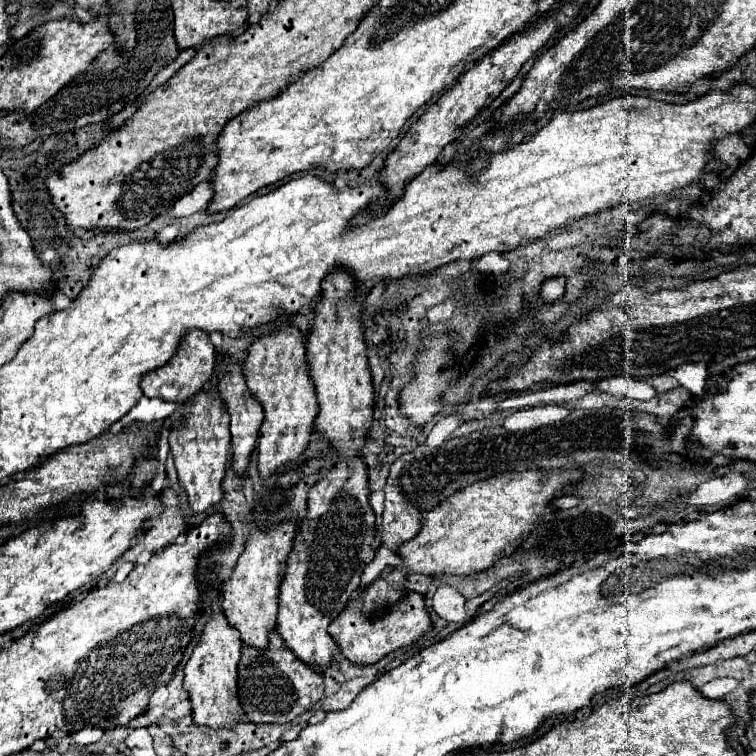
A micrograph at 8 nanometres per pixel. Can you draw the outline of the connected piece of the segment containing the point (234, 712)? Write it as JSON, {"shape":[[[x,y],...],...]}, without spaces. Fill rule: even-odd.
{"shape":[[[210,590],[208,598],[212,602],[214,614],[208,620],[202,632],[202,640],[194,648],[192,658],[184,668],[184,688],[190,694],[194,722],[198,726],[210,726],[218,730],[218,728],[232,728],[238,722],[246,720],[244,708],[240,706],[238,700],[238,662],[240,662],[242,640],[240,640],[240,632],[236,632],[236,628],[232,628],[226,622],[226,616],[218,606],[218,592]]]}

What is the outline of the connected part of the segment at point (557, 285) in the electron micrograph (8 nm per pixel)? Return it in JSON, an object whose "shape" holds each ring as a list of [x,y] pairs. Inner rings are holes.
{"shape":[[[548,278],[540,286],[540,298],[542,298],[542,302],[548,302],[548,304],[560,300],[564,296],[564,292],[566,292],[564,278]]]}

